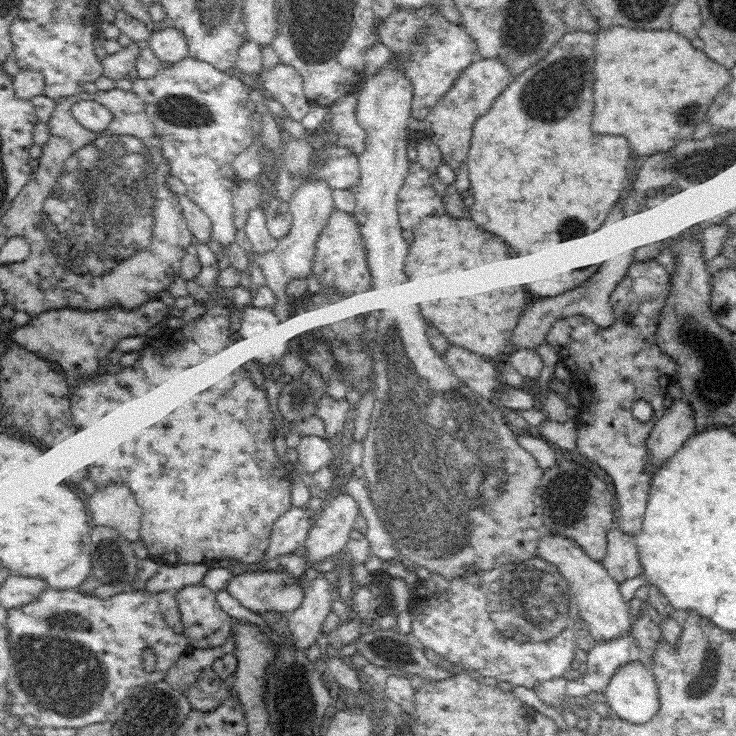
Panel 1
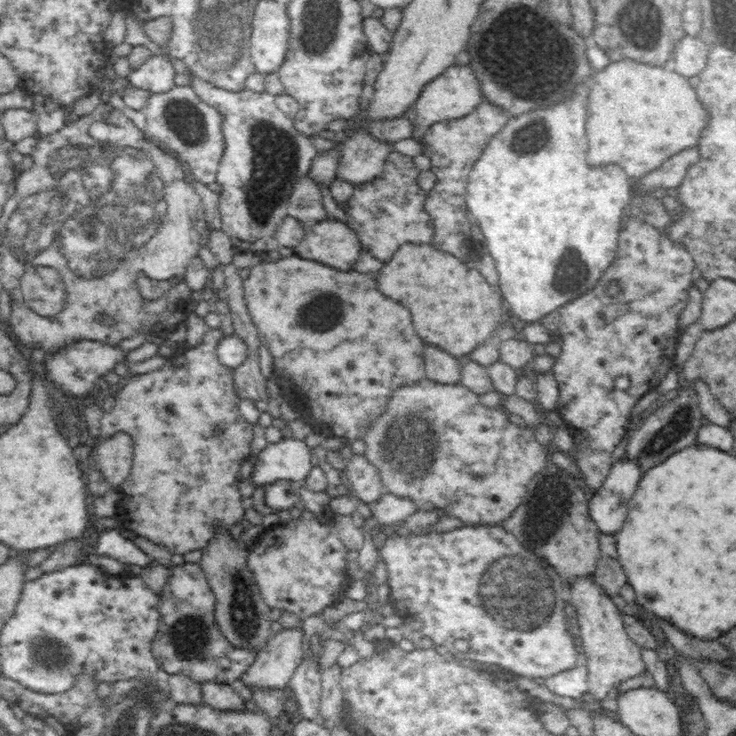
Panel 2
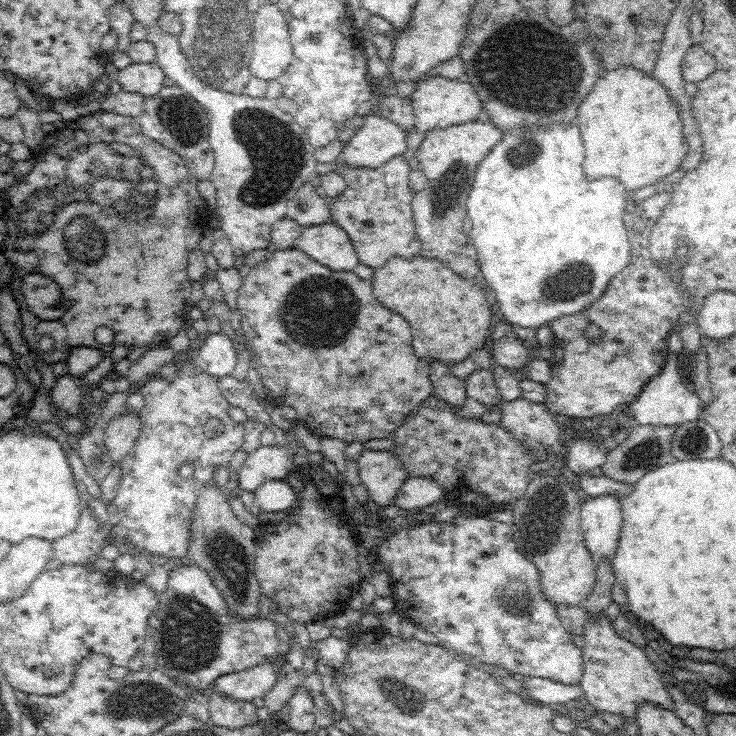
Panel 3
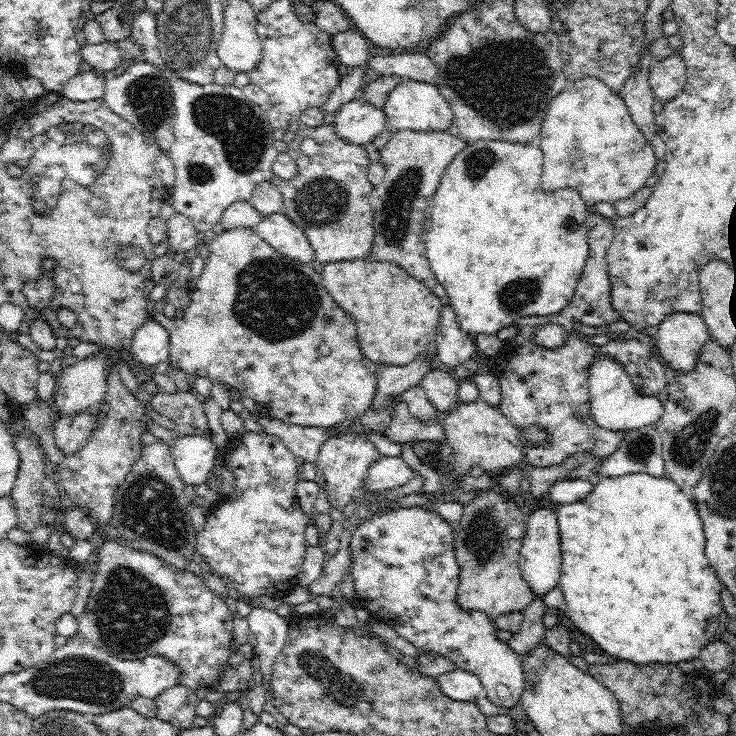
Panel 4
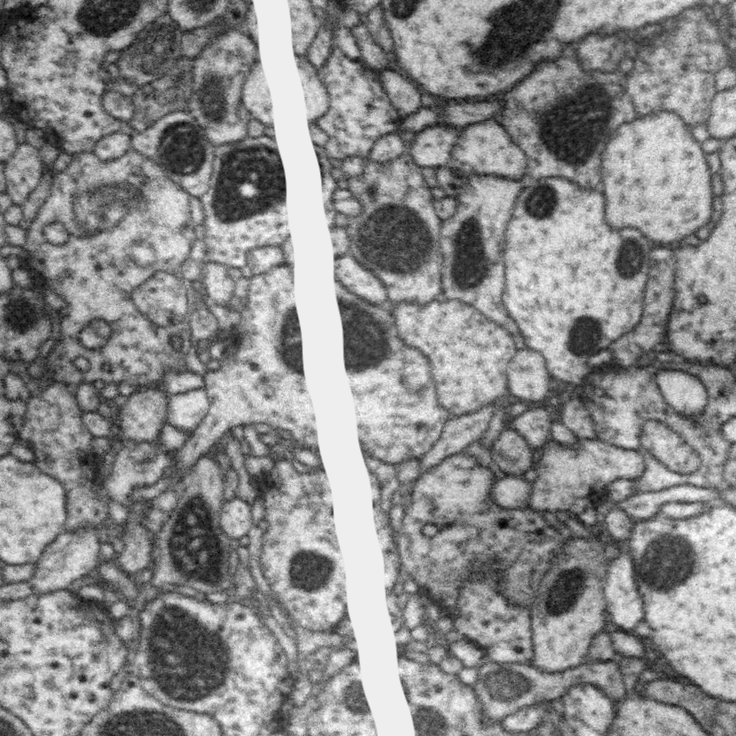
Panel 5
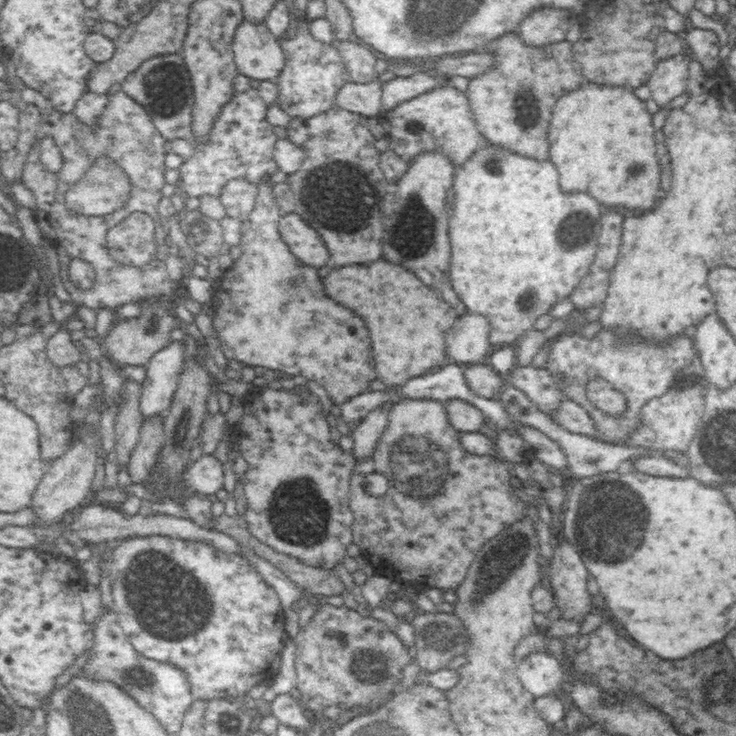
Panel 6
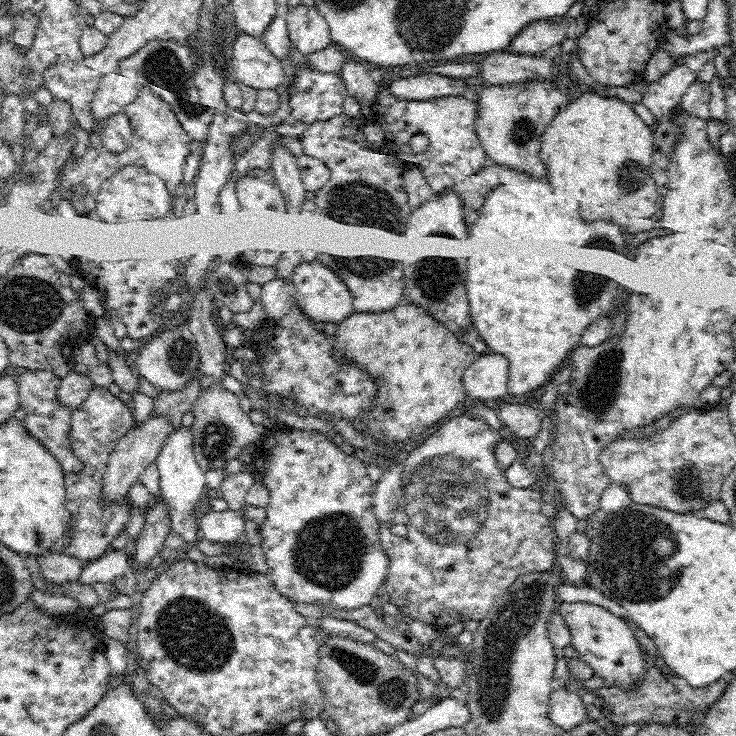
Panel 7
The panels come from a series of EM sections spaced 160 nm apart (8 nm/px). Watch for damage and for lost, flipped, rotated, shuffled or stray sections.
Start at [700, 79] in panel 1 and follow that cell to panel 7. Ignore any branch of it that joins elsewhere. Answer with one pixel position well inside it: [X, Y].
[584, 147]

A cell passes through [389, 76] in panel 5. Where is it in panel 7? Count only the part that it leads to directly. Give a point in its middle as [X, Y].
[361, 87]

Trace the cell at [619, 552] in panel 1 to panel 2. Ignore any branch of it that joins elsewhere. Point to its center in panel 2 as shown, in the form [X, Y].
[609, 574]

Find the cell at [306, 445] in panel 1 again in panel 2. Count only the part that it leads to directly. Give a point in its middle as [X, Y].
[290, 459]

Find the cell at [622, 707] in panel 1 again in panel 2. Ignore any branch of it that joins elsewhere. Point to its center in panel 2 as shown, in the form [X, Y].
[650, 713]

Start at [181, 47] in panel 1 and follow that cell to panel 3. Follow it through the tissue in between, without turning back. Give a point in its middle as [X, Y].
[148, 79]

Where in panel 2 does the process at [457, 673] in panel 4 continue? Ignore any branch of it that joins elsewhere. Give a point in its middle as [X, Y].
[573, 684]

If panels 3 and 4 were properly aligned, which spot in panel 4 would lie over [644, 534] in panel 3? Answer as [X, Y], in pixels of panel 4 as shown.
[590, 537]

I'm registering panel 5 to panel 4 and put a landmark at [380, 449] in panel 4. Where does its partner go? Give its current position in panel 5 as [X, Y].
[466, 482]

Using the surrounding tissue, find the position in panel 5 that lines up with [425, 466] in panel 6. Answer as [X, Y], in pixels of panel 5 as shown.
[478, 512]

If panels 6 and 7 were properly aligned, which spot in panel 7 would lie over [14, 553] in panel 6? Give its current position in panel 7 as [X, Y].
[45, 601]

